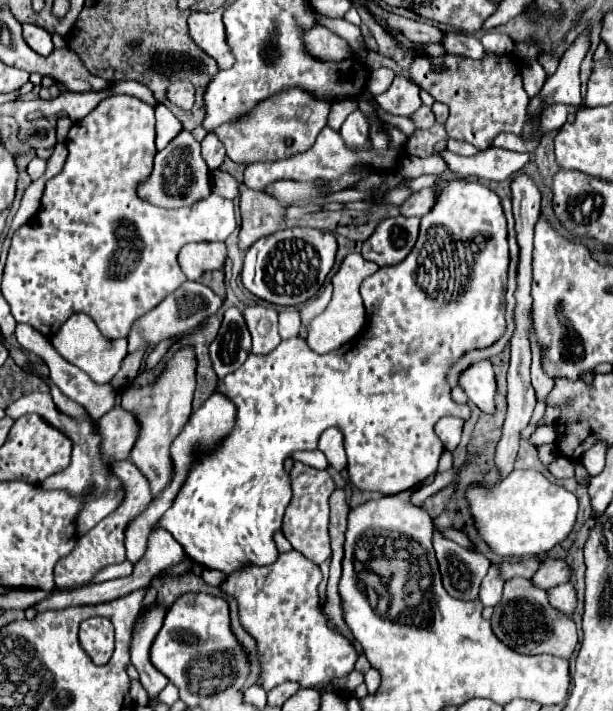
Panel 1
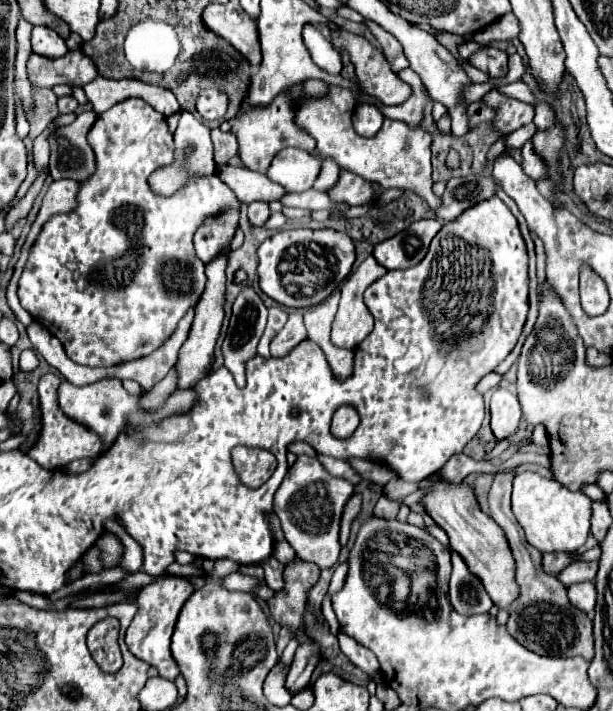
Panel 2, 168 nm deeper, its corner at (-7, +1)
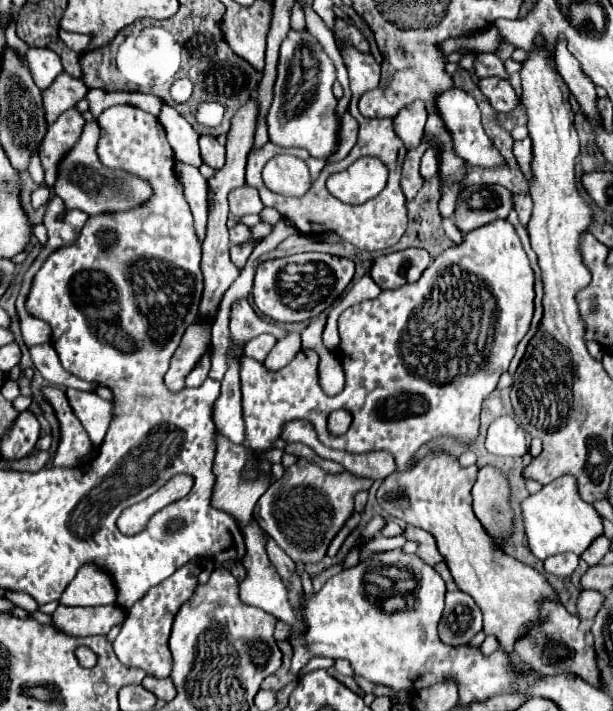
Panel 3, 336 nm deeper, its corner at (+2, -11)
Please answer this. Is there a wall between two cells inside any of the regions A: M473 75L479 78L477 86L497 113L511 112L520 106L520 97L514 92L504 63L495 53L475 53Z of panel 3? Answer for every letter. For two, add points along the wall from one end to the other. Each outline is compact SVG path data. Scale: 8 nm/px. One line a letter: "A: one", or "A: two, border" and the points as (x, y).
A: two, border (479, 79), (486, 76), (499, 76), (507, 79)

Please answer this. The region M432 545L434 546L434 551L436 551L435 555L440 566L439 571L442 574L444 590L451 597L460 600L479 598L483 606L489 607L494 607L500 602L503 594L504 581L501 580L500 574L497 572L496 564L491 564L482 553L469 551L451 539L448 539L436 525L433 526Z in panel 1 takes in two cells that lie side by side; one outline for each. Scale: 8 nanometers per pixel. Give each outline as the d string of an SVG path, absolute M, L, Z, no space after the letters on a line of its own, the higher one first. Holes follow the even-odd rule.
M436 525L433 526L432 545L436 551L444 590L455 599L479 598L481 581L491 567L486 556L456 544L445 537Z
M491 564L488 574L481 581L479 599L483 606L494 607L500 602L503 594L504 581L501 580L497 565Z

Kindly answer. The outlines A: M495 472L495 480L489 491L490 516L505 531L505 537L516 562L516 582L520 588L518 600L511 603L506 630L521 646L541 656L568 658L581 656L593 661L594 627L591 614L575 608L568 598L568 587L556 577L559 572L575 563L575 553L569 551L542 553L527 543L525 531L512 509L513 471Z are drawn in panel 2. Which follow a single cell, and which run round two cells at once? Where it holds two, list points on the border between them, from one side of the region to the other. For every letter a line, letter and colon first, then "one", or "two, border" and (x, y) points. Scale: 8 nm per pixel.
A: two, border (544, 553), (541, 559), (542, 567), (548, 574), (555, 576)

